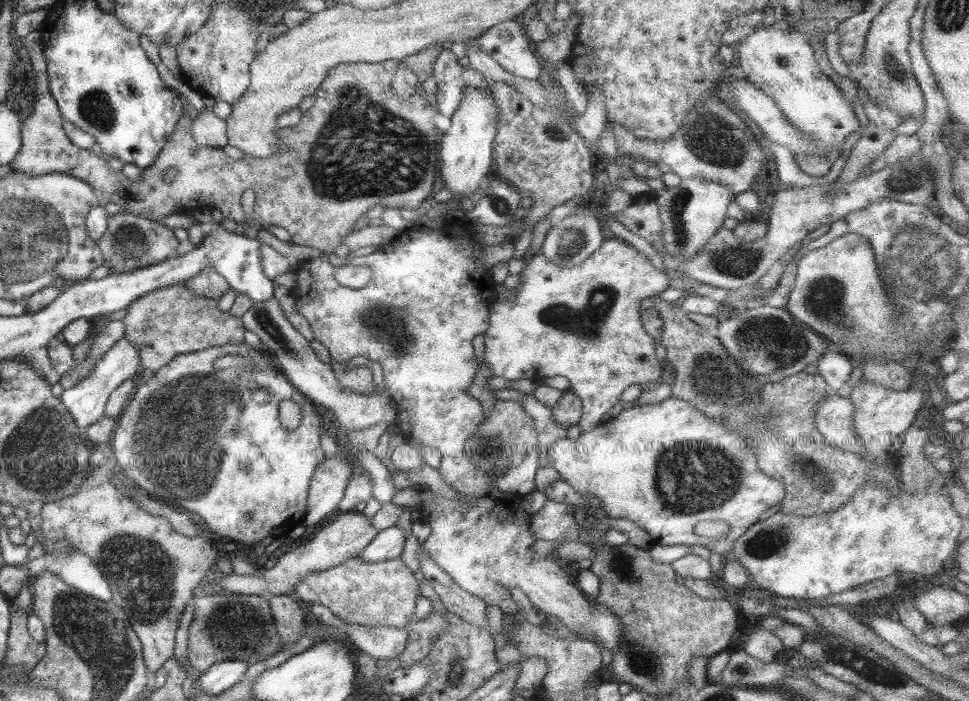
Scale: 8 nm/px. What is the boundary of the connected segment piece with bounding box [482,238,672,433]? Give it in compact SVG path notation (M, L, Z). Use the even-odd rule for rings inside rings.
M618 238L608 239L603 241L595 252L592 252L585 260L571 268L559 268L556 264L549 262L540 253L533 255L532 259L525 264L522 269L522 286L519 287L517 294L513 298L504 300L503 302L493 302L488 314L488 327L483 332L483 364L487 366L491 376L499 376L505 380L521 380L521 378L530 378L533 381L539 382L543 378L549 376L562 376L569 383L569 391L580 401L581 417L577 422L580 433L589 432L589 430L597 427L602 420L603 414L612 408L618 400L620 400L621 392L624 388L634 384L644 386L645 383L655 381L659 376L662 368L662 362L657 362L654 357L654 348L656 341L651 338L642 327L640 321L641 309L639 302L645 298L652 298L658 295L668 286L668 281L672 274L667 271L655 269L653 265L645 258L643 253L635 250L631 245Z

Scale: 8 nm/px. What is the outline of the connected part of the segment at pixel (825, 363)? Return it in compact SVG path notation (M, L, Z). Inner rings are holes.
M825 350L818 356L814 365L816 373L825 381L829 390L835 392L847 382L854 362L841 352Z

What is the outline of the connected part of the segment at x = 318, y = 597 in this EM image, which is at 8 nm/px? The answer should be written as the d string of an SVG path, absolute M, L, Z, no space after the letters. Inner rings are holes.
M353 557L331 568L305 573L292 584L287 595L294 597L302 605L321 604L345 624L404 628L414 619L413 609L420 592L418 580L413 577L412 570L398 558L369 562Z

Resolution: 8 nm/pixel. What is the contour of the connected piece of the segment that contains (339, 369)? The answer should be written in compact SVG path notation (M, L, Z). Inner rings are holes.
M330 359L330 367L342 390L350 390L357 395L365 396L376 394L376 386L369 369L365 366L357 366L345 371L343 364L345 362Z

